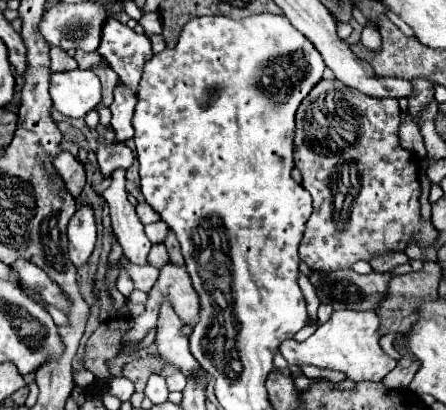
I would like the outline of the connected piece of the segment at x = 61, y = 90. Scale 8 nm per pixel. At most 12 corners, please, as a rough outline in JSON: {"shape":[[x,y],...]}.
{"shape":[[92,70],[52,74],[54,110],[84,118],[102,100]]}

